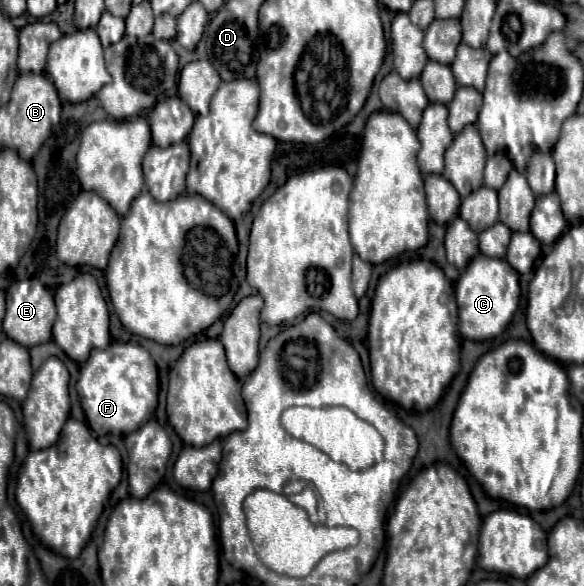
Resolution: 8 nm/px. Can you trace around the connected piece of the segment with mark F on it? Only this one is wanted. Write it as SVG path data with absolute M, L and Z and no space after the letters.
M112 342L108 348L92 352L90 360L82 364L76 390L92 430L130 434L152 416L158 404L158 370L142 346Z

